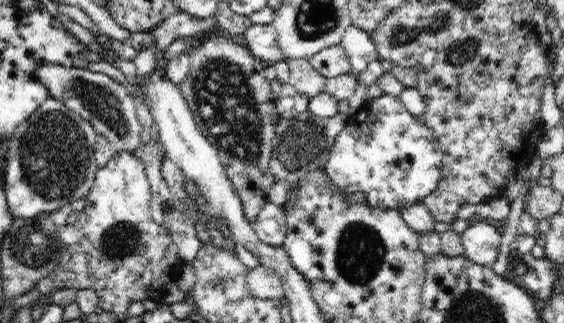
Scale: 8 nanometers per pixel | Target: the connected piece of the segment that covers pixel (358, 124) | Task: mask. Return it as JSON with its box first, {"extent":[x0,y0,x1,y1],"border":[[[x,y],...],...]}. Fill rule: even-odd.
{"extent":[322,93,443,213],"border":[[[383,93],[380,97],[367,97],[362,107],[349,116],[347,126],[335,137],[322,170],[330,186],[339,194],[361,192],[365,199],[364,204],[370,208],[396,210],[401,213],[422,202],[425,196],[437,188],[442,178],[443,156],[441,143],[435,137],[433,130],[423,123],[423,119],[411,114],[399,97]]]}

